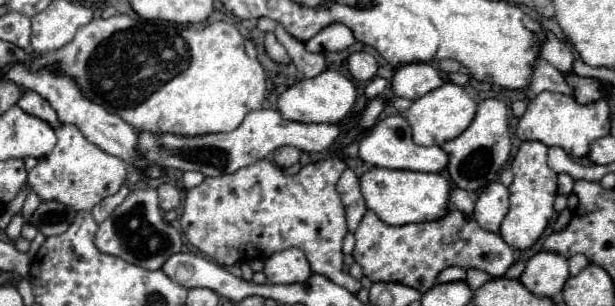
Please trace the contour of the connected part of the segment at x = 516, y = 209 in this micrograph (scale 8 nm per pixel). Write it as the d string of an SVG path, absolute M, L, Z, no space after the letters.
M523 141L511 161L513 183L509 185L509 213L501 223L501 237L513 249L529 249L545 231L553 217L553 201L557 195L557 173L547 165L547 147L541 141Z

